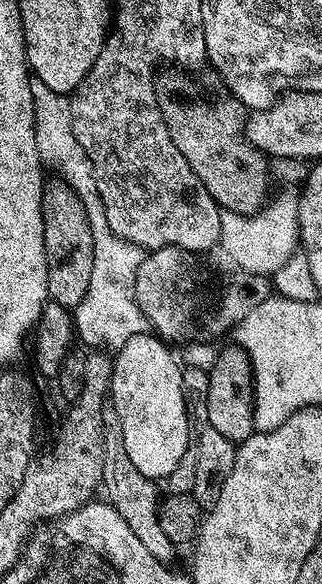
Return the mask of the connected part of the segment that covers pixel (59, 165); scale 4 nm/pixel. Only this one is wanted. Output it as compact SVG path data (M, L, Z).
M32 76L29 91L33 95L35 116L35 142L39 160L48 170L59 169L58 176L81 199L89 227L93 231L93 276L89 278L89 291L85 299L73 311L75 331L80 342L91 345L95 351L118 351L133 335L148 332L147 317L137 307L135 276L145 256L139 246L121 239L109 227L101 195L97 191L97 179L89 155L77 143L73 129L67 129L67 121L59 121L59 101L51 97L51 90Z

